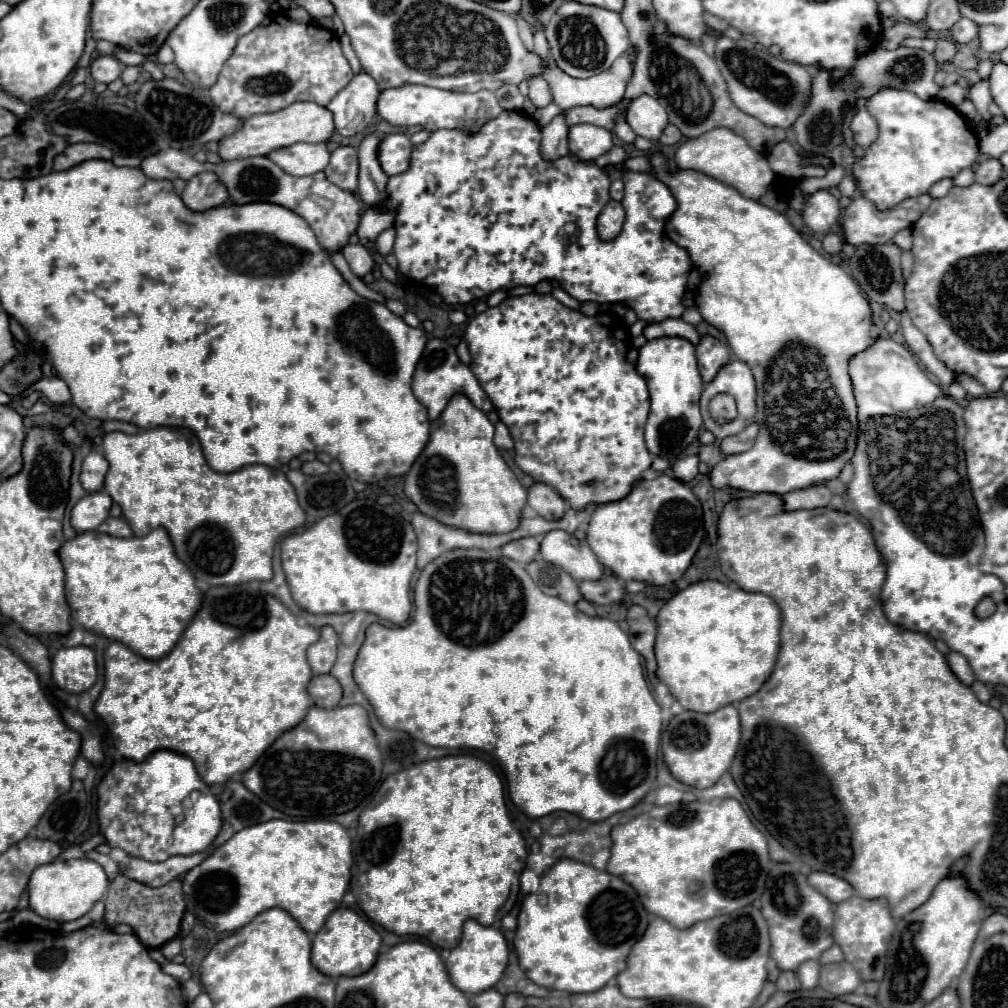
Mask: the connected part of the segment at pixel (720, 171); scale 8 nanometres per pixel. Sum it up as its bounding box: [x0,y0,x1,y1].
[674,129,776,199]

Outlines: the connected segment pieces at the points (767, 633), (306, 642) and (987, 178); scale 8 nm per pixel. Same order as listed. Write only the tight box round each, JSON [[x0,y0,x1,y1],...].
[[656,581,780,713],[94,585,320,785],[974,159,1002,185]]

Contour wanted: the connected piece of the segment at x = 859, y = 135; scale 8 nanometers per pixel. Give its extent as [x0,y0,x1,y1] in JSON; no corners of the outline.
[850,109,878,147]

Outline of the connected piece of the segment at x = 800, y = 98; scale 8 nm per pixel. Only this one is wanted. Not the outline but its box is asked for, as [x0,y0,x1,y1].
[716,37,812,129]

